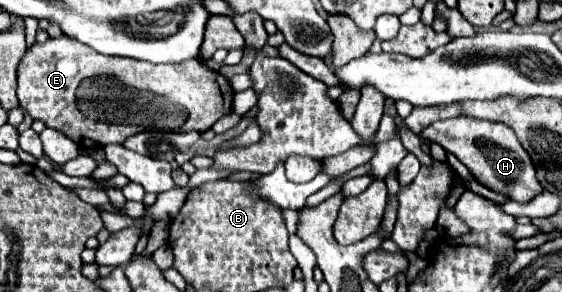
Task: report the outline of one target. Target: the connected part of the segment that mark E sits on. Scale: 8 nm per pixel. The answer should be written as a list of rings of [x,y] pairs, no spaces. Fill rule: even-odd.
[[[63,34],[27,48],[17,68],[17,98],[29,116],[63,132],[79,148],[93,150],[105,144],[123,144],[129,136],[145,130],[205,132],[231,112],[233,88],[225,76],[207,70],[199,60],[157,66],[103,56]]]

